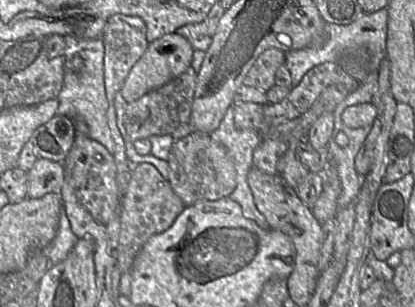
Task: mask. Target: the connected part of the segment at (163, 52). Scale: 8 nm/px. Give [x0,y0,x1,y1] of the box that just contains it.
[121,32,194,103]

